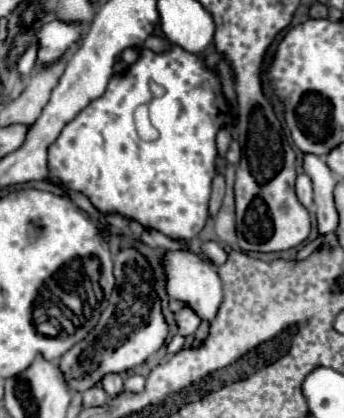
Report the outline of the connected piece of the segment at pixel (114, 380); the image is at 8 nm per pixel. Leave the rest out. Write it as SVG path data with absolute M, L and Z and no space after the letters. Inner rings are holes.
M108 373L106 377L102 377L102 387L110 397L116 397L122 391L122 377L116 373Z

